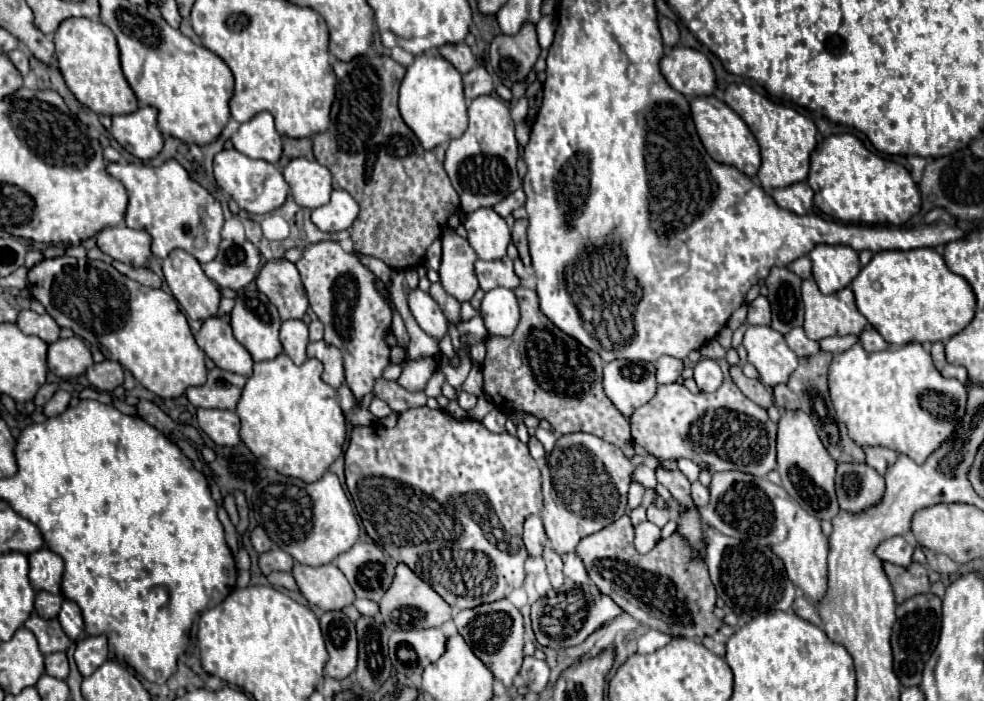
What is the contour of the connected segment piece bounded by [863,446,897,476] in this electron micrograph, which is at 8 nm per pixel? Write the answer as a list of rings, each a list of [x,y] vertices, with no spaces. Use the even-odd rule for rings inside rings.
[[[867,446],[867,448],[863,448],[863,450],[865,450],[865,454],[867,454],[867,464],[873,466],[881,476],[885,476],[885,470],[887,470],[893,462],[897,462],[897,452],[889,450],[889,448],[871,448],[871,446]]]

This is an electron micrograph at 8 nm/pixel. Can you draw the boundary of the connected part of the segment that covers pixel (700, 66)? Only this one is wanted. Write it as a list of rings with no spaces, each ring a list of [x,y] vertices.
[[[673,48],[661,60],[661,72],[667,82],[687,98],[711,96],[715,90],[715,72],[709,58],[693,48]]]

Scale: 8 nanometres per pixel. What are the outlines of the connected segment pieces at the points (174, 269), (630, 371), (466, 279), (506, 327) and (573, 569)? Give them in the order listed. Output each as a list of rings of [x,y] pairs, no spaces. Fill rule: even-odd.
[[[173,250],[163,260],[163,274],[165,274],[165,280],[167,280],[173,296],[181,304],[187,318],[191,318],[191,320],[207,320],[207,318],[217,316],[219,302],[221,302],[221,290],[219,290],[219,286],[215,282],[211,282],[205,276],[205,272],[201,270],[201,264],[189,252]]]
[[[613,360],[605,364],[603,386],[609,400],[627,418],[633,414],[637,406],[649,402],[657,392],[653,366],[629,360]]]
[[[447,228],[443,232],[441,242],[443,242],[443,260],[439,268],[441,284],[445,292],[449,292],[453,298],[457,298],[459,302],[467,302],[479,288],[475,276],[477,254],[465,238],[457,236],[453,228]]]
[[[507,288],[489,290],[479,312],[491,336],[509,336],[519,324],[519,304],[513,290]]]
[[[575,552],[563,554],[563,562],[565,562],[565,566],[563,566],[565,578],[569,578],[569,580],[573,580],[577,584],[587,582],[587,572],[583,568],[583,562],[581,562],[581,558]]]

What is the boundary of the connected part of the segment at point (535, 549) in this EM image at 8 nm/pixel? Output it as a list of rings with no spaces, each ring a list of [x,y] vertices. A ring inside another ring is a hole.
[[[529,516],[525,520],[525,530],[523,530],[523,542],[527,546],[529,556],[541,556],[543,546],[547,542],[547,534],[543,530],[543,522],[537,516]]]

